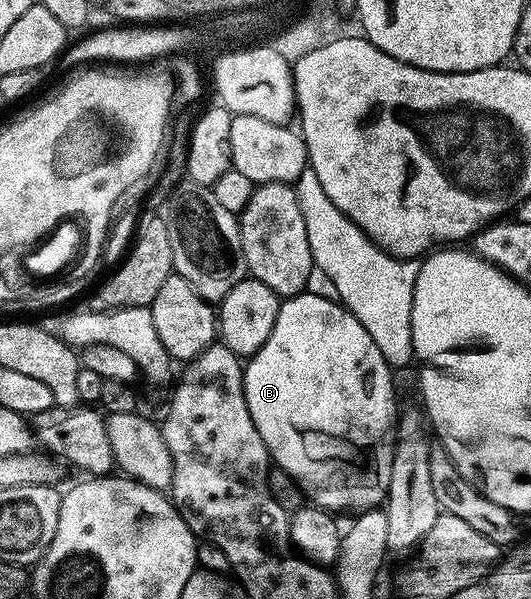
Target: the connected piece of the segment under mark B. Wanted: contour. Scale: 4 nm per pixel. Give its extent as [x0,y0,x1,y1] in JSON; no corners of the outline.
[243,291,398,514]

